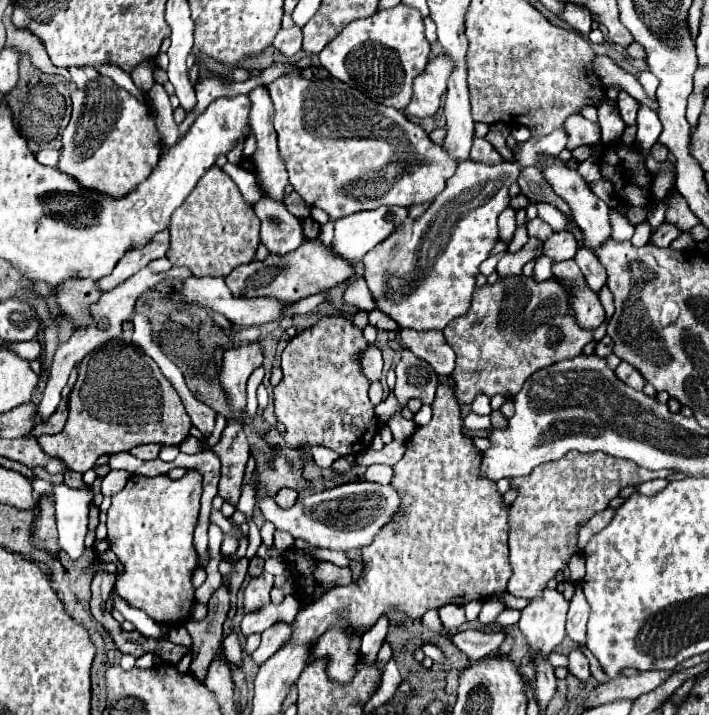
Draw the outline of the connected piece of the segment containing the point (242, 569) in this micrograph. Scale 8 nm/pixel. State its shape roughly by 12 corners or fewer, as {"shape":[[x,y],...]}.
{"shape":[[249,559],[221,560],[219,571],[223,580],[232,582],[231,608],[227,617],[236,611],[237,592],[248,571]]}

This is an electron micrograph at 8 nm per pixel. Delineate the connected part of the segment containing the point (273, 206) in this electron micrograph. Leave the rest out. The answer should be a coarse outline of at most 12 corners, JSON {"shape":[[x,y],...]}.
{"shape":[[261,198],[261,242],[287,254],[305,240],[301,220],[283,202]]}

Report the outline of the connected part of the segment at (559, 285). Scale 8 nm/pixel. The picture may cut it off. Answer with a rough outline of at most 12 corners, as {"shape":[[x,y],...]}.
{"shape":[[557,278],[475,288],[455,394],[511,394],[593,340]]}

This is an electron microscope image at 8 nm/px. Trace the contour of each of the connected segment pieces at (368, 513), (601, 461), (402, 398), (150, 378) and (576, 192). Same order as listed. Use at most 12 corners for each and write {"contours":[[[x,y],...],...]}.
{"contours":[[[361,480],[289,510],[259,492],[265,520],[311,546],[363,548],[399,506]],[[571,450],[511,486],[507,592],[527,600],[621,488],[665,478]],[[403,350],[393,388],[401,408],[409,398],[431,404],[439,376]],[[137,346],[79,364],[61,434],[75,472],[141,444],[179,446],[191,420]],[[539,156],[537,168],[585,234],[585,246],[611,238],[609,206],[567,162]]]}

